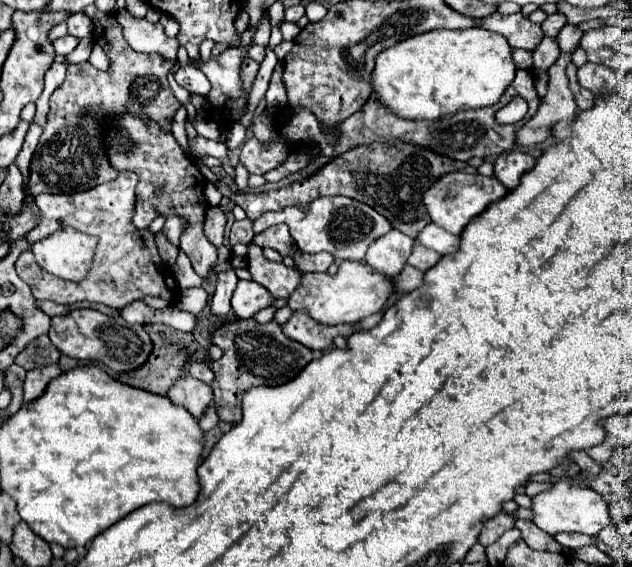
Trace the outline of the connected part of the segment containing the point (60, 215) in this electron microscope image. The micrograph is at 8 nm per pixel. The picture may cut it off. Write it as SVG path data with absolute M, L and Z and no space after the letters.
M119 174L115 182L95 186L87 192L75 194L39 194L35 204L41 210L39 224L29 232L29 240L39 240L47 234L59 230L61 226L73 226L83 234L97 236L97 248L89 274L81 282L69 282L45 272L37 266L31 252L23 252L17 262L17 274L23 282L29 284L37 300L51 300L57 304L75 304L75 302L101 302L111 308L123 308L129 302L141 300L143 296L159 296L167 302L173 302L177 284L169 270L163 266L155 236L150 230L139 230L131 224L131 210L135 208L135 174Z

